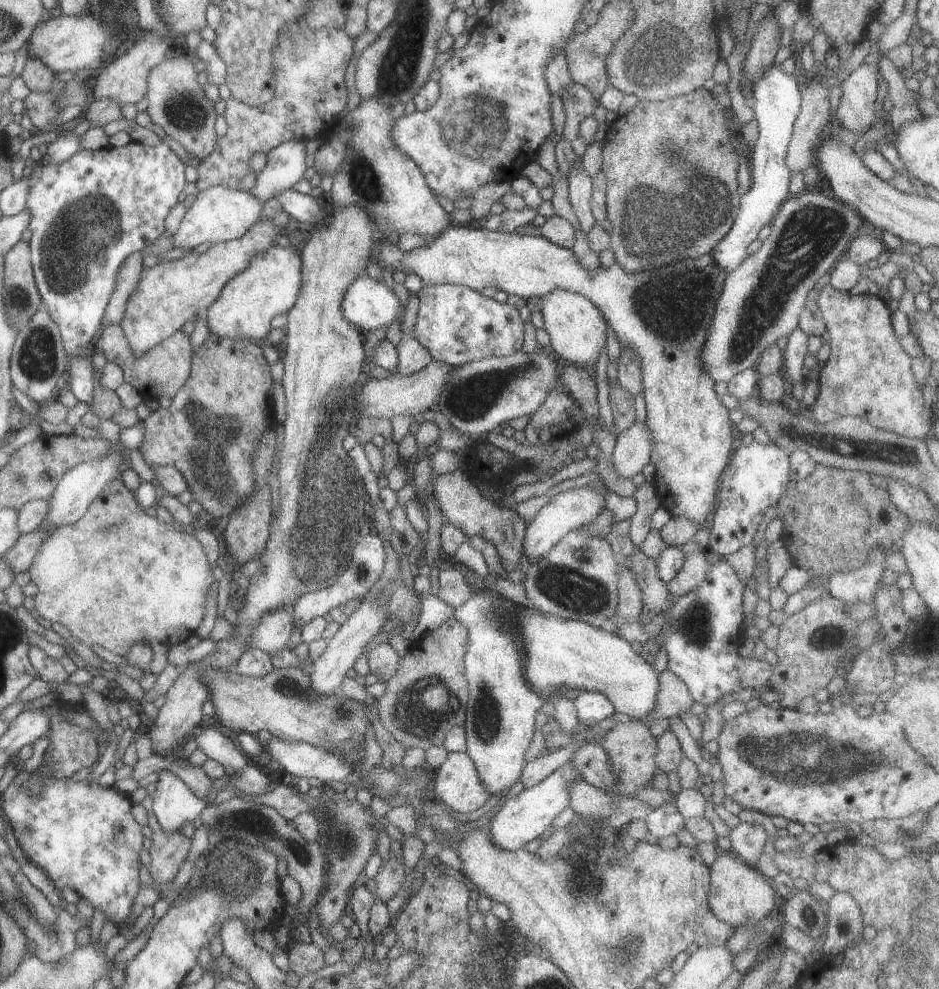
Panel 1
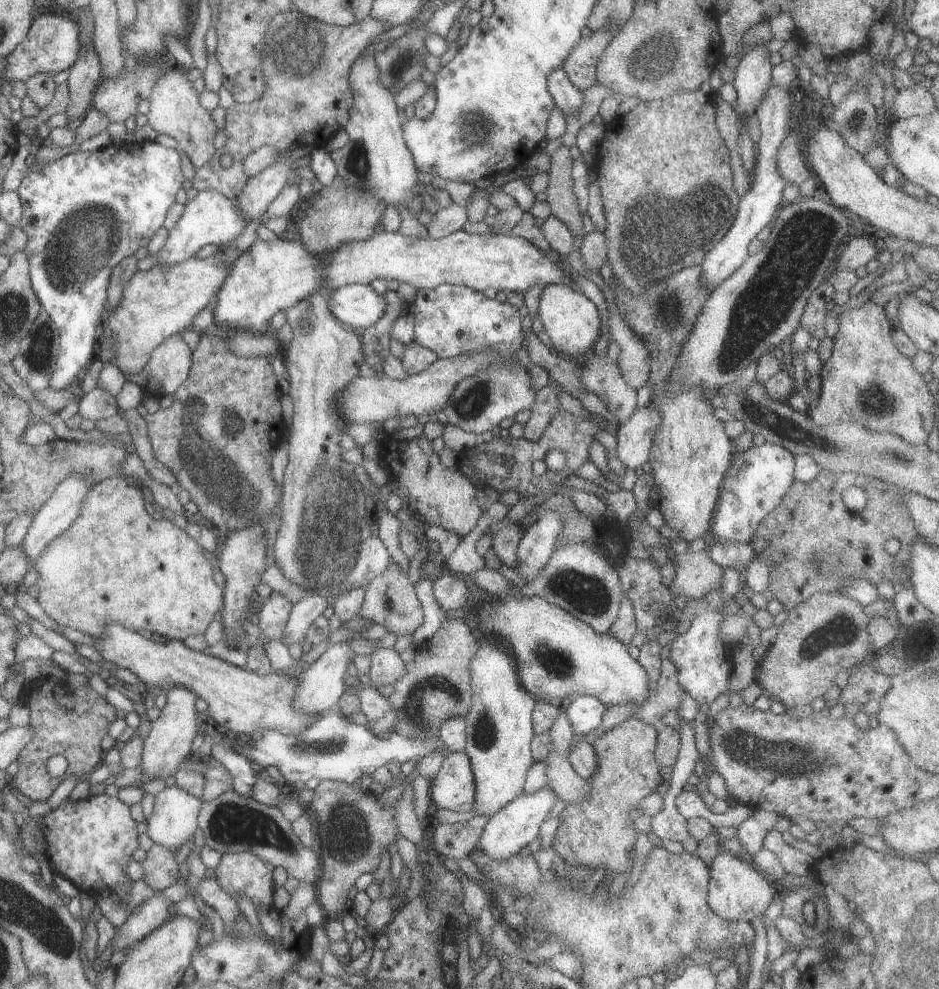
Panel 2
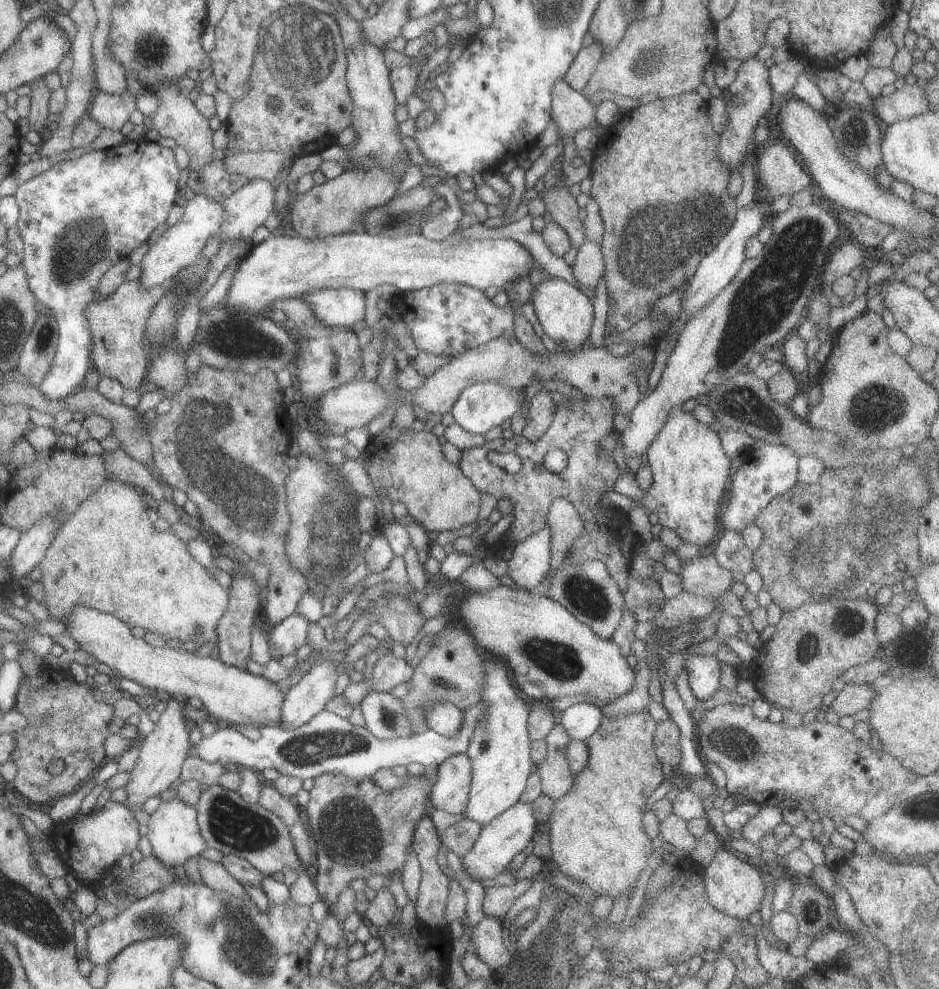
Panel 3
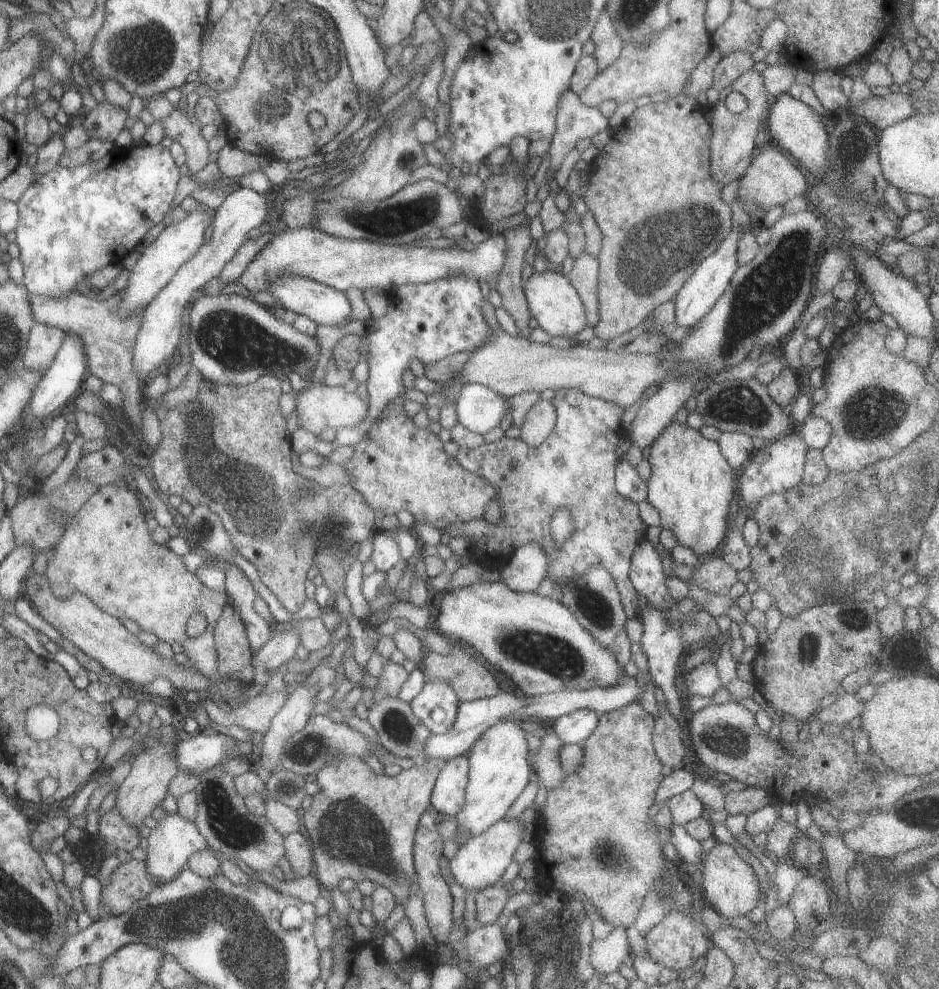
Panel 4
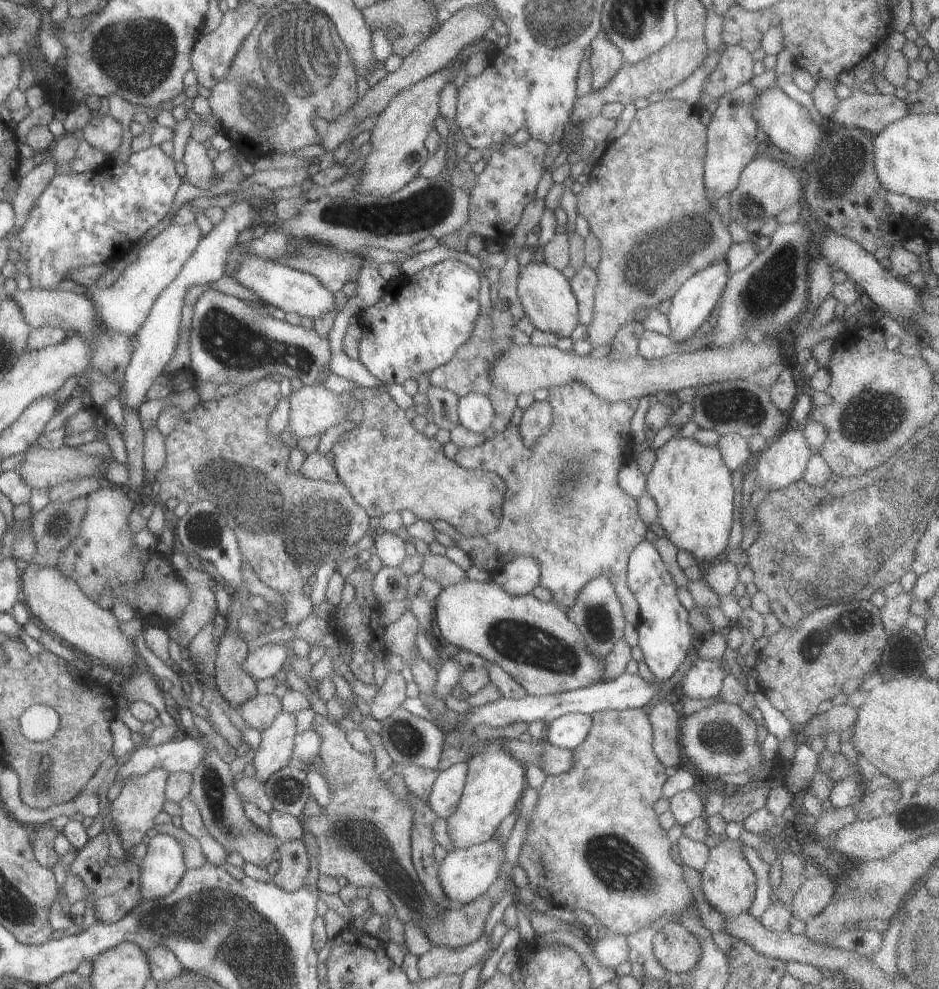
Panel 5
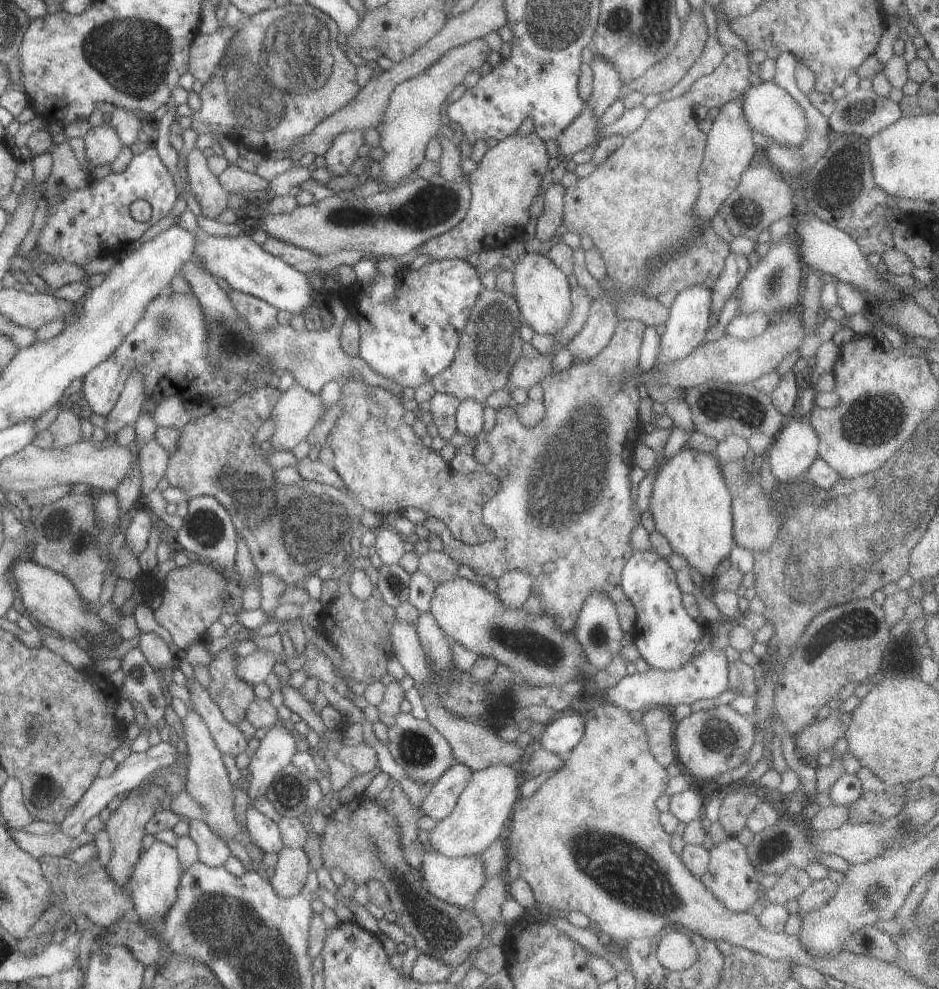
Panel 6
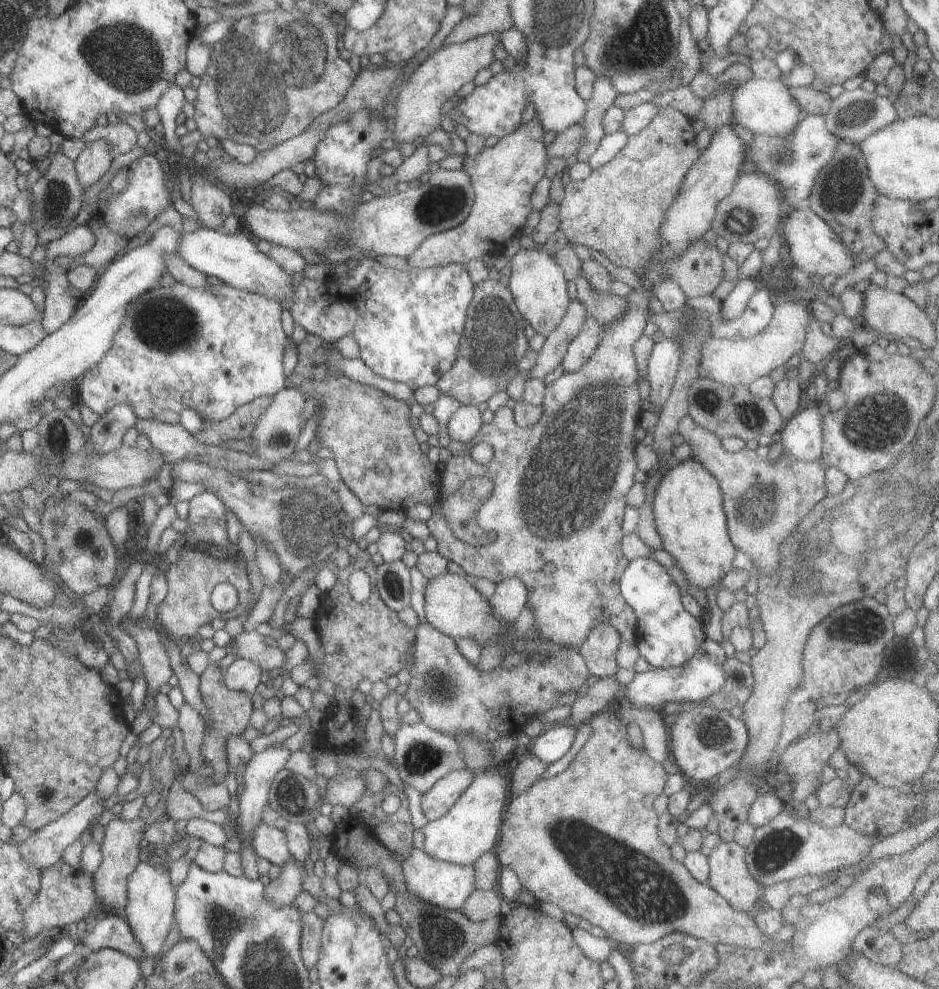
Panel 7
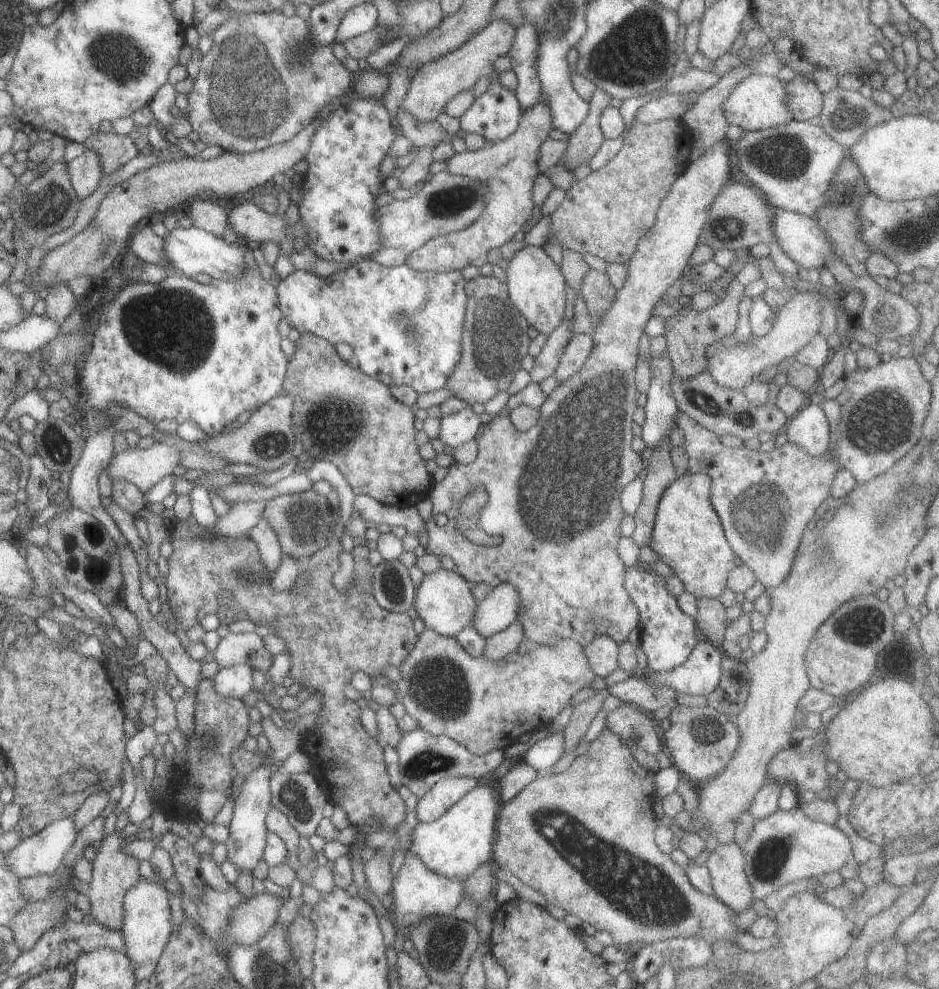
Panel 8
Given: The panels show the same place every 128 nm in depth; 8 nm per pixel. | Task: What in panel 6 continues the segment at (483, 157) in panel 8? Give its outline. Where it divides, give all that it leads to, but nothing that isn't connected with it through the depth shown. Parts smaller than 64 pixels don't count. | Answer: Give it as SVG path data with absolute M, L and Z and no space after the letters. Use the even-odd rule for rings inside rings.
M533 130L525 136L515 132L488 148L476 162L475 170L467 175L470 203L465 216L451 230L425 241L416 256L425 256L429 261L466 260L472 252L488 249L491 242L507 242L511 230L521 228L529 219L528 208L539 191L548 157L544 141Z

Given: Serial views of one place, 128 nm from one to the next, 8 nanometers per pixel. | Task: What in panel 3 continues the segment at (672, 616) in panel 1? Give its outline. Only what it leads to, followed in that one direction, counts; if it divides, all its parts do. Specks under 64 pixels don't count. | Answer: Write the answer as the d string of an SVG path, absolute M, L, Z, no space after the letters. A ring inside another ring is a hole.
M689 653L682 664L686 670L688 687L696 700L704 701L720 687L720 664L714 655Z

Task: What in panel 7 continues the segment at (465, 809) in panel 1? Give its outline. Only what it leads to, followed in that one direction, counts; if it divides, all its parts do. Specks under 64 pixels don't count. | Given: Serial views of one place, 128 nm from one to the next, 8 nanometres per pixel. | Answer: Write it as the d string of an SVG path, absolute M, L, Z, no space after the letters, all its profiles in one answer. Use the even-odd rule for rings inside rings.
M469 769L449 771L433 783L420 798L420 809L423 816L432 821L449 810L450 806L471 784L474 773Z

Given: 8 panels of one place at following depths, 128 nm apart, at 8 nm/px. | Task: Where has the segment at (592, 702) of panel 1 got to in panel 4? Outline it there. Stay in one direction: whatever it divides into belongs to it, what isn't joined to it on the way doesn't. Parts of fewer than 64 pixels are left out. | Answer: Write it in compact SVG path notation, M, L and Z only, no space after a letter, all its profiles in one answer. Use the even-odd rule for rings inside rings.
M577 709L552 721L551 730L563 745L576 745L592 733L597 721L595 711Z

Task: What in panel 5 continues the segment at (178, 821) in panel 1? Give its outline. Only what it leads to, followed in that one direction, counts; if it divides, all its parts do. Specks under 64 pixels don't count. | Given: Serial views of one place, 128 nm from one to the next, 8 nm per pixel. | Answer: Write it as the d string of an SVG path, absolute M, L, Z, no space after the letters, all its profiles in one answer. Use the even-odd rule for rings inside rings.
M159 832L149 839L145 856L137 862L137 865L139 867L140 901L155 901L169 894L177 886L181 875L186 871L179 843L172 836Z

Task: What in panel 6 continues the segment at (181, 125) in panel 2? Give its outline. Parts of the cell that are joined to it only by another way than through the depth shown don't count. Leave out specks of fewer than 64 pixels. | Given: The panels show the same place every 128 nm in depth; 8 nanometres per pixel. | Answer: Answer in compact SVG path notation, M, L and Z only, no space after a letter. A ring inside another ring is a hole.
M193 148L186 156L183 169L187 184L200 206L200 214L207 219L216 219L228 206L228 192L221 188L217 177L213 176L206 165L201 151Z

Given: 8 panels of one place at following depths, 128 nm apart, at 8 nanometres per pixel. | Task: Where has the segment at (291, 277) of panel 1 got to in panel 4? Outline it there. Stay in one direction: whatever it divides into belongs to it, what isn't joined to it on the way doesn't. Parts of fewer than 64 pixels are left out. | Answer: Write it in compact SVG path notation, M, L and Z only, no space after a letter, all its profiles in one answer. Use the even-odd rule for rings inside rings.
M313 227L287 229L270 238L259 254L247 264L235 282L248 291L263 291L269 281L281 275L308 278L325 286L344 292L355 287L389 289L407 283L426 283L433 279L453 275L465 275L477 282L488 283L497 276L505 260L505 241L501 234L488 234L487 240L474 246L473 250L462 250L457 245L444 249L410 247L409 245L382 245L364 240L351 240L328 235Z

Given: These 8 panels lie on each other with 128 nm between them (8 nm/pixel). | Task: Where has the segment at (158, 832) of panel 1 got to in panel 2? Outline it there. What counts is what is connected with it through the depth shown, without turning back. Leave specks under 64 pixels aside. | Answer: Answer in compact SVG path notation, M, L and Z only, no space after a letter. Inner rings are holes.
M154 844L147 850L141 869L141 880L151 890L163 890L176 882L178 865L175 862L175 850L169 850L161 844Z

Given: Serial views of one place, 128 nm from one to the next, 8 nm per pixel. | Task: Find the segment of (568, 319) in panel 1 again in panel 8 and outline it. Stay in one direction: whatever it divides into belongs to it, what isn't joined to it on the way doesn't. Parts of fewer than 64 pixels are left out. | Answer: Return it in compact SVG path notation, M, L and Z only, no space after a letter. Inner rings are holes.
M526 245L509 255L505 269L505 284L511 304L521 313L526 323L539 333L548 335L563 318L565 286L563 275L542 247Z

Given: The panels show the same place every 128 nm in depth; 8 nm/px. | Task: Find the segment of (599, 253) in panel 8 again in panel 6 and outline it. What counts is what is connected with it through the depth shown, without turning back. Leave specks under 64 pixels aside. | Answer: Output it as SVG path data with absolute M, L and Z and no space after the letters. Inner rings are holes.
M687 93L661 100L655 108L648 110L643 122L625 135L621 146L598 164L591 174L565 188L551 182L542 194L543 206L536 218L534 237L541 242L548 241L563 223L566 230L589 238L600 253L606 275L615 281L611 291L604 291L599 299L590 304L583 328L566 344L572 362L593 358L609 342L618 321L612 309L613 297L640 292L645 298L655 299L665 291L678 293L691 285L711 289L723 268L725 257L730 253L728 244L711 230L709 222L691 214L698 193L697 169L706 141L706 135L697 127L693 106Z

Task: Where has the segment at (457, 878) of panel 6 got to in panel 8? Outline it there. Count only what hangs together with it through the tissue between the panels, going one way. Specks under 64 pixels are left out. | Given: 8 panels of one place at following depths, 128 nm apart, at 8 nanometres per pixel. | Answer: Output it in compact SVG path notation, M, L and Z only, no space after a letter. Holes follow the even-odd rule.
M408 850L405 851L405 853L403 854L403 862L400 865L400 869L397 872L397 875L394 876L393 880L392 880L392 885L390 888L391 891L391 900L392 900L392 904L391 904L391 908L390 910L387 910L387 912L390 912L390 919L385 916L385 918L387 918L387 920L389 920L389 922L391 922L392 927L394 928L394 932L396 931L397 933L400 933L404 940L409 939L407 938L407 934L408 934L408 929L412 926L412 925L416 925L417 923L419 923L422 919L425 919L426 917L429 917L431 915L449 915L450 912L454 909L454 906L456 904L459 904L459 901L463 898L462 896L462 885L463 881L456 881L456 880L451 880L448 878L445 878L444 876L435 874L434 872L431 872L421 861L419 858L415 857L414 855L412 855Z

